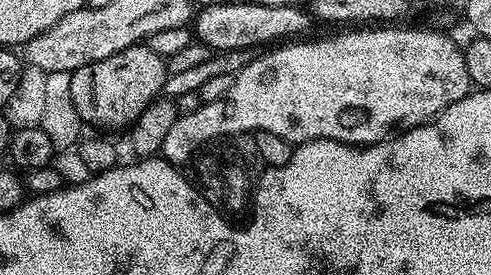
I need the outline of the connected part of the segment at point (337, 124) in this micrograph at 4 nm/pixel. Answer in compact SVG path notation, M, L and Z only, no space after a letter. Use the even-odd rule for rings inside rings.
M365 26L360 30L341 30L338 36L329 36L326 40L313 40L314 38L304 39L302 42L285 42L280 46L274 47L272 50L262 51L260 54L262 56L257 56L250 59L246 62L240 72L236 73L233 76L233 81L231 82L231 90L227 90L227 94L223 98L219 98L215 102L204 102L199 110L195 110L191 114L187 114L186 116L178 116L177 121L175 122L175 126L171 126L171 131L168 132L167 138L163 141L163 146L160 150L160 155L164 157L164 159L168 160L170 164L175 164L178 166L185 166L192 161L194 154L196 154L197 149L203 147L205 144L208 144L210 140L218 140L221 136L240 136L242 134L256 134L258 132L266 132L267 134L279 134L279 138L283 138L288 142L288 144L292 144L294 146L298 144L306 144L307 142L311 142L312 140L334 140L335 142L339 142L340 144L351 144L354 146L364 146L366 144L378 144L380 140L386 137L387 128L391 127L392 124L397 124L400 121L403 122L402 125L405 126L416 126L418 124L427 124L430 123L435 117L437 117L441 111L443 111L447 106L451 106L455 102L459 102L464 96L468 96L471 91L471 85L469 79L467 78L467 62L465 61L465 53L463 51L462 45L459 43L456 44L455 41L452 40L449 36L444 36L441 32L428 32L425 28L401 28L405 26Z

